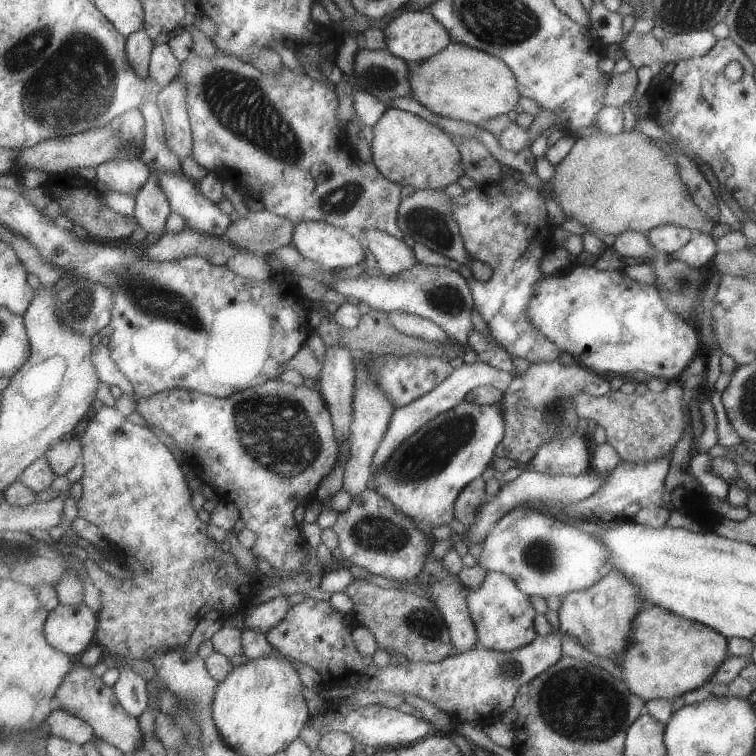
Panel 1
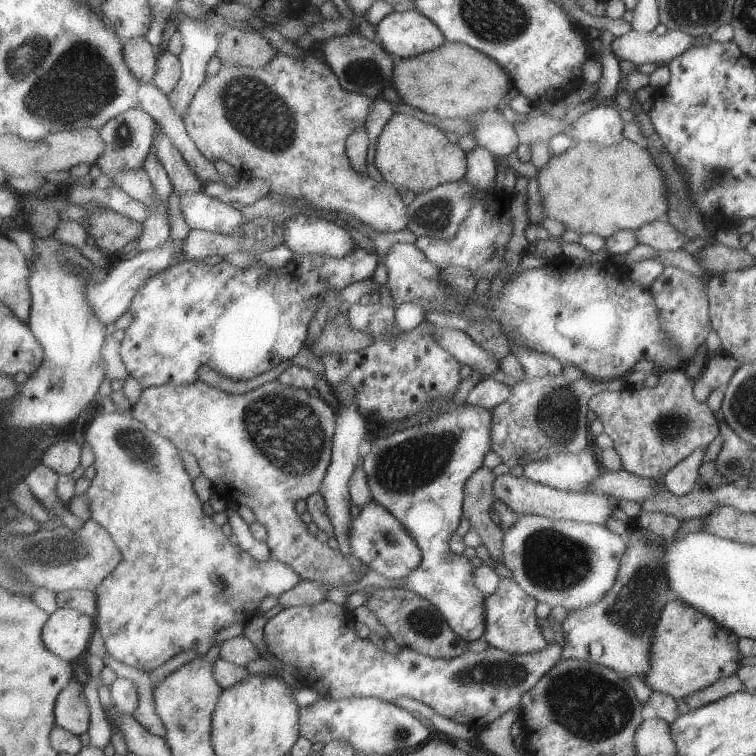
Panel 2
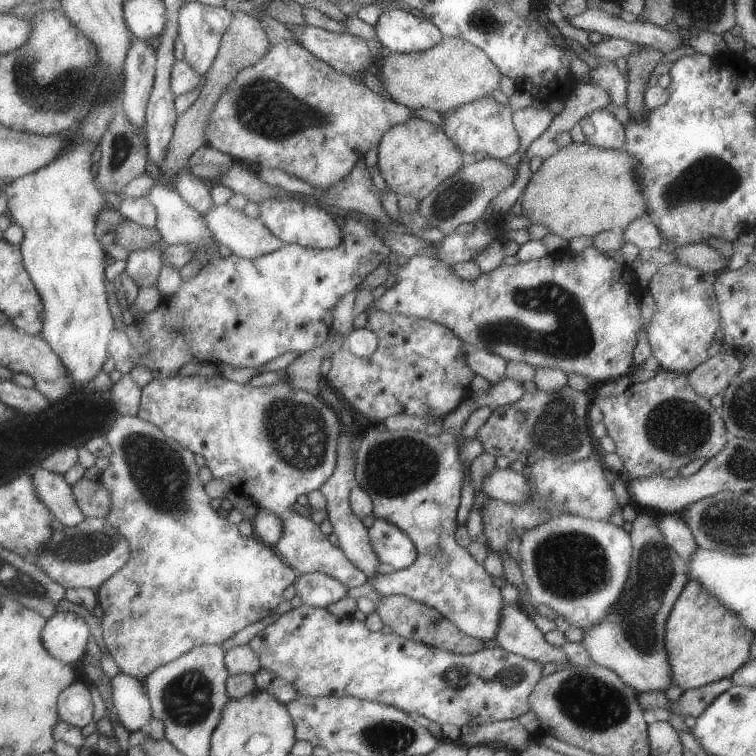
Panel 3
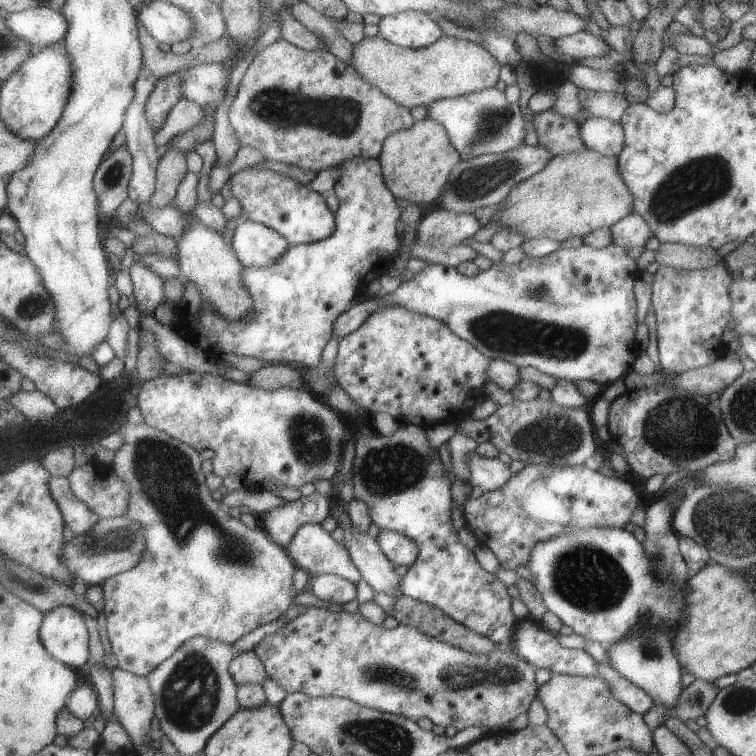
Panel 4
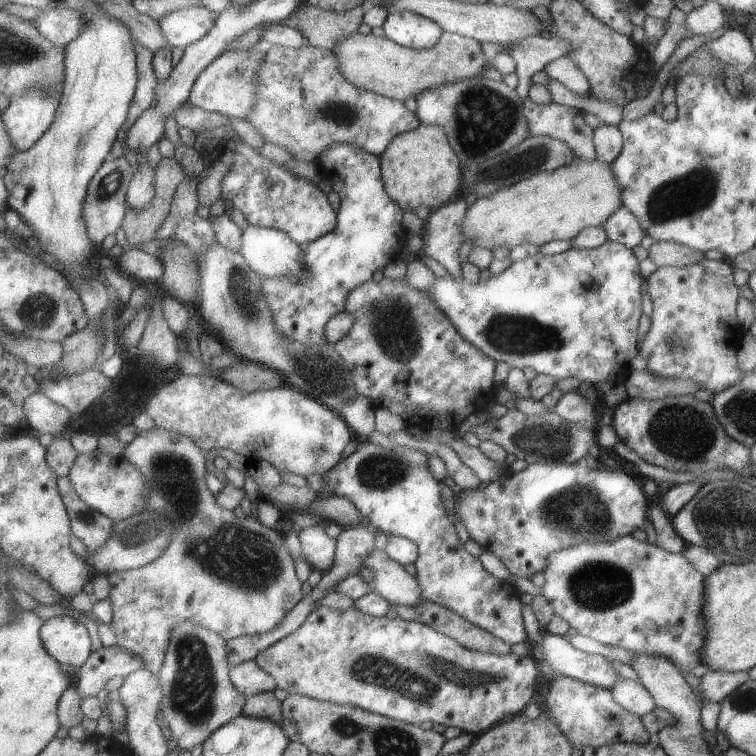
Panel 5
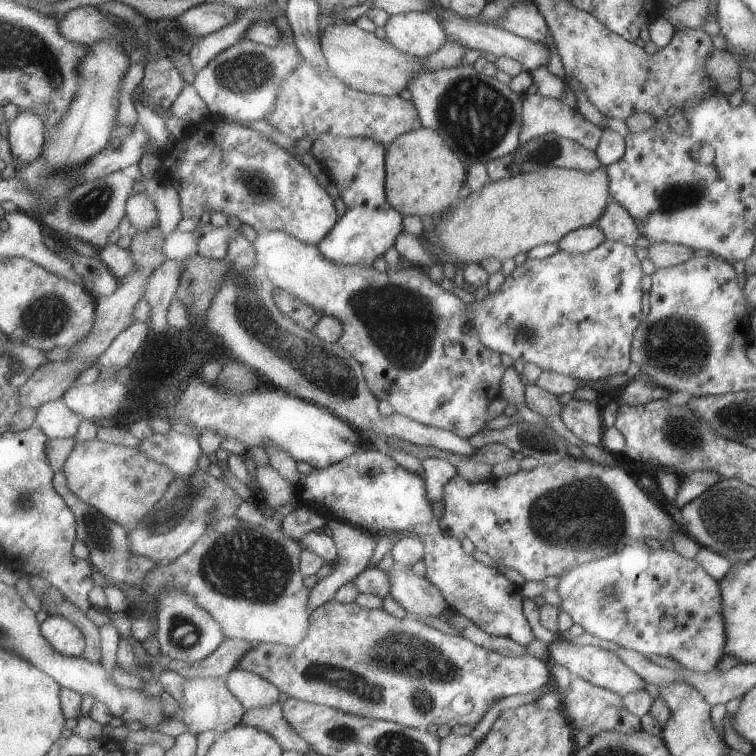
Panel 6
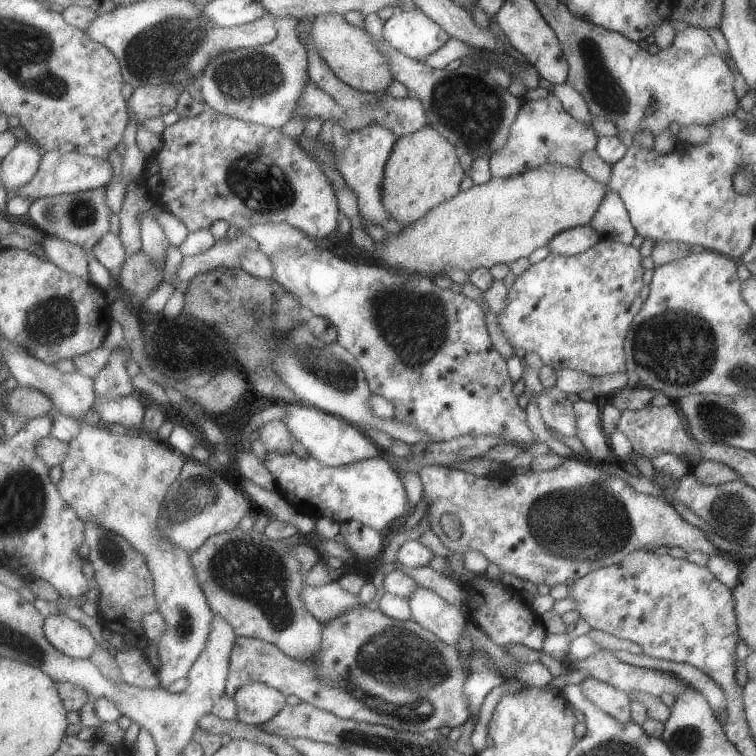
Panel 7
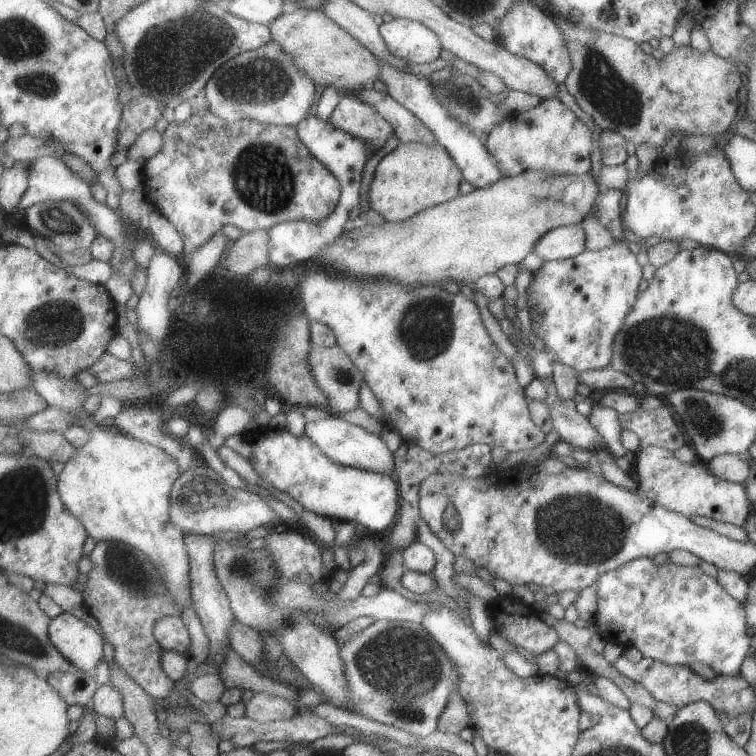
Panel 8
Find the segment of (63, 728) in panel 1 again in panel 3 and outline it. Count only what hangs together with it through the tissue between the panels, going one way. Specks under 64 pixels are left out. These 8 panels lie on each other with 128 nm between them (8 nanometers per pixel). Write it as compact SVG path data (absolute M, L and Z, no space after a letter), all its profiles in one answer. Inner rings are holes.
M81 680L71 684L67 690L59 696L60 718L77 728L85 728L93 722L93 700L91 700L91 688Z

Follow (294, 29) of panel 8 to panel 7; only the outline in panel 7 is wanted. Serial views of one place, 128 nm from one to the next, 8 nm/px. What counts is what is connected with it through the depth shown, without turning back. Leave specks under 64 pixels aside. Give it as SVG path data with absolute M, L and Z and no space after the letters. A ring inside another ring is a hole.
M327 14L319 17L310 18L313 21L310 37L313 42L317 42L319 53L333 70L333 73L352 88L362 92L383 94L387 88L393 84L394 72L392 71L392 63L389 56L378 47L378 41L363 28L358 25L350 24L343 15Z

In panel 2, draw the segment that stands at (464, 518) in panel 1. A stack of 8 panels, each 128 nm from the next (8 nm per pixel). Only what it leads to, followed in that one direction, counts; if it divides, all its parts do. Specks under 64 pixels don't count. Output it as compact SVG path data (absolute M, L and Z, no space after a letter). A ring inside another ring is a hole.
M481 466L466 484L464 517L482 537L483 547L495 562L501 563L503 550L502 533L498 524L489 516L488 509L493 502L493 481L495 476L489 467Z

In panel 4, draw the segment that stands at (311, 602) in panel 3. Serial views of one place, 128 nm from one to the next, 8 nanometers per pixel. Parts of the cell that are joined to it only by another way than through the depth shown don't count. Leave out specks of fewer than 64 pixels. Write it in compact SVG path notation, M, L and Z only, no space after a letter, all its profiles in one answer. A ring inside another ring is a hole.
M331 573L314 575L310 578L310 592L321 600L347 604L359 596L357 584L348 578Z

